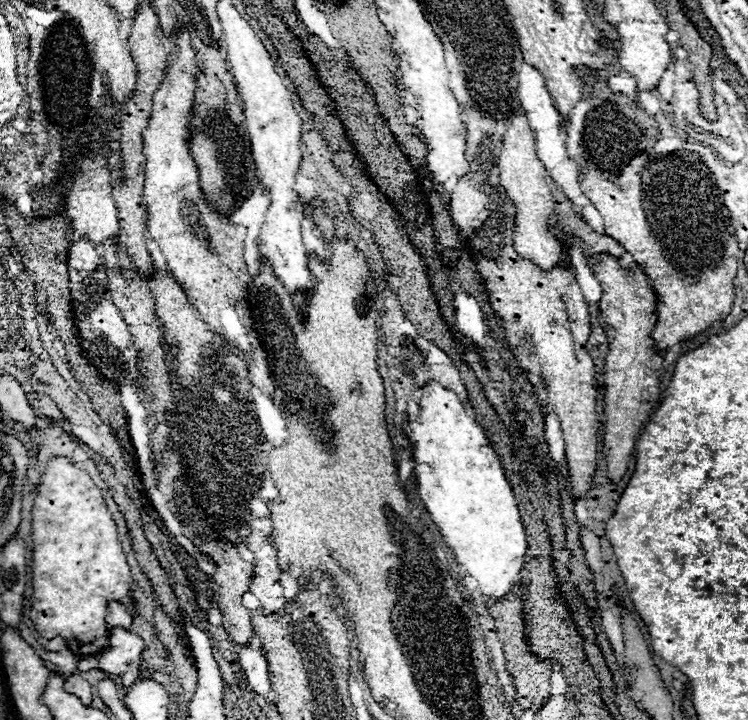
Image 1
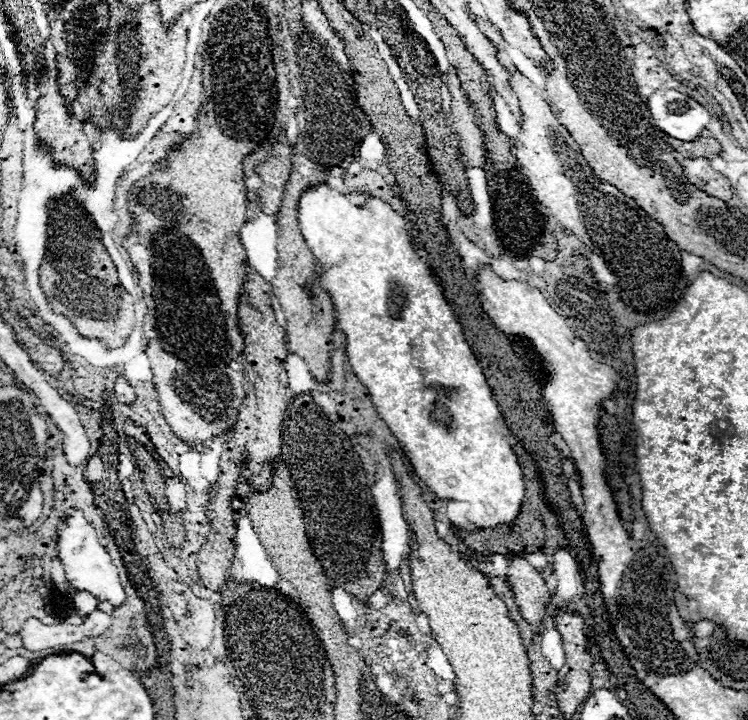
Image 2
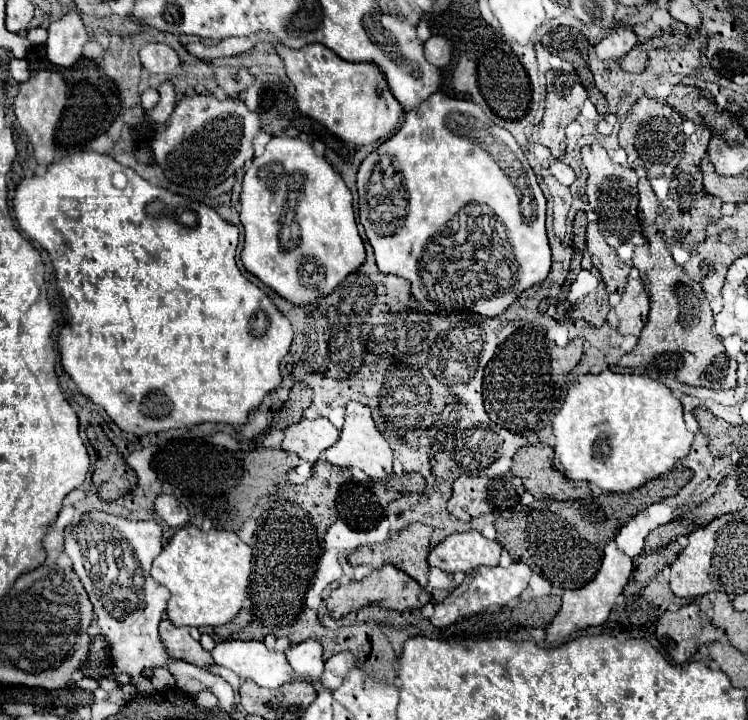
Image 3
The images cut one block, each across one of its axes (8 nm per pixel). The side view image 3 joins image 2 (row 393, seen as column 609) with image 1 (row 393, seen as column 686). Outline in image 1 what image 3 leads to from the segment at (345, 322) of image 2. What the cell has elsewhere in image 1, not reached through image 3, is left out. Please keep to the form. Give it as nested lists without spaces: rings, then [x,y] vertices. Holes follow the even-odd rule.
[[[432,382],[428,396],[420,398],[416,422],[406,424],[410,436],[418,494],[432,514],[444,542],[452,548],[456,562],[478,582],[488,598],[504,598],[520,582],[526,534],[514,492],[504,476],[498,454],[486,440],[476,418],[462,406],[454,392]]]

